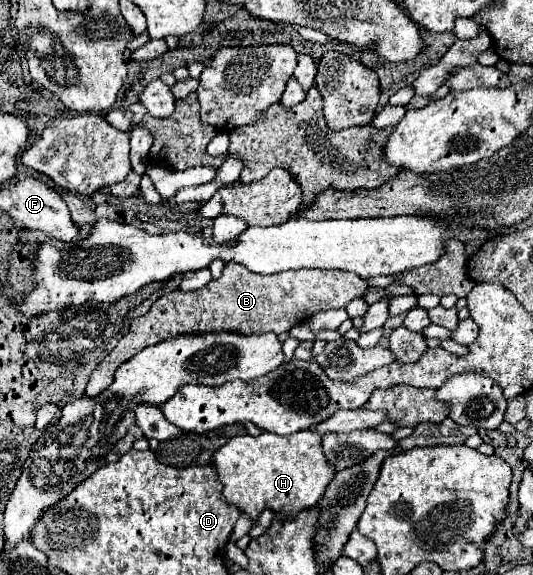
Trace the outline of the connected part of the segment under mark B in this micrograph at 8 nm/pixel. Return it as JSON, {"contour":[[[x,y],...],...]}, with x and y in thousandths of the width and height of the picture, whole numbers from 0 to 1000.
{"contour":[[[422,457],[411,485],[392,489],[370,506],[321,506],[298,517],[283,537],[253,555],[238,583],[216,600],[216,607],[174,642],[159,687],[178,690],[212,666],[216,642],[257,617],[268,603],[291,600],[298,593],[332,586],[332,583],[373,583],[373,579],[411,579],[433,576],[452,583],[478,579],[516,579],[527,583],[550,565],[576,558],[598,541],[640,537],[659,520],[670,520],[685,510],[689,489],[662,475],[647,471],[606,471],[606,468],[561,468],[535,471],[516,478],[486,478],[463,471],[448,457]]]}

